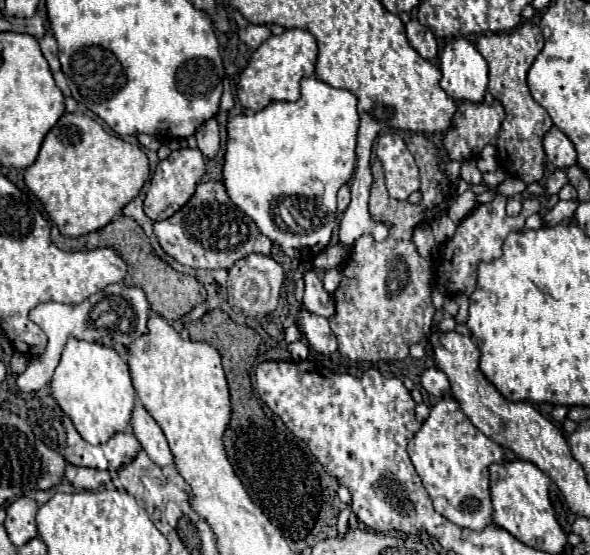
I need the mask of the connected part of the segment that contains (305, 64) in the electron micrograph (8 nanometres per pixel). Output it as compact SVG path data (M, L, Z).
M284 30L280 36L270 36L252 56L238 80L238 100L252 112L266 108L272 102L296 102L300 98L300 80L314 76L318 58L316 38L308 30Z

